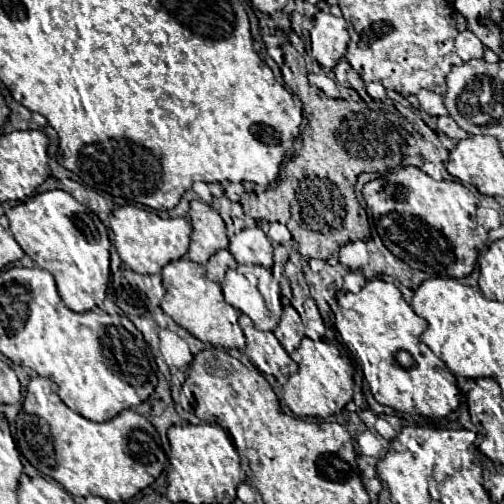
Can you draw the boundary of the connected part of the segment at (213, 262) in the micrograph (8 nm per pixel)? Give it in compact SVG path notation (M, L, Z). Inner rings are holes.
M220 250L220 252L216 252L216 254L208 260L208 264L206 264L206 276L208 276L208 280L218 282L222 287L224 272L226 272L228 268L236 268L236 266L238 266L238 264L236 264L234 256L232 256L228 250Z

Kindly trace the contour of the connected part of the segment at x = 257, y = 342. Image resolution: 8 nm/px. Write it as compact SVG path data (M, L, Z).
M240 316L240 328L246 336L246 356L263 374L288 378L298 370L298 364L288 356L272 332L254 328L248 316Z

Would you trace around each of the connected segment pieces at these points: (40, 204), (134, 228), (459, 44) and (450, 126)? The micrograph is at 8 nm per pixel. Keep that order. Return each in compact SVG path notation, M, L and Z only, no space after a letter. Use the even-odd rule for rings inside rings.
M48 190L20 202L6 212L10 230L20 248L44 270L48 270L58 286L64 304L74 312L106 312L124 316L111 297L107 297L110 281L110 246L108 230L100 218L74 200L64 190Z
M136 206L116 208L110 216L110 228L114 232L114 246L120 258L138 274L160 274L168 262L186 256L192 234L188 218L160 218L155 211Z
M464 30L456 36L456 52L466 62L466 60L472 60L472 58L482 58L484 46L470 30Z
M440 116L438 118L438 130L444 132L448 138L454 138L454 140L462 140L462 138L468 136L450 116Z

